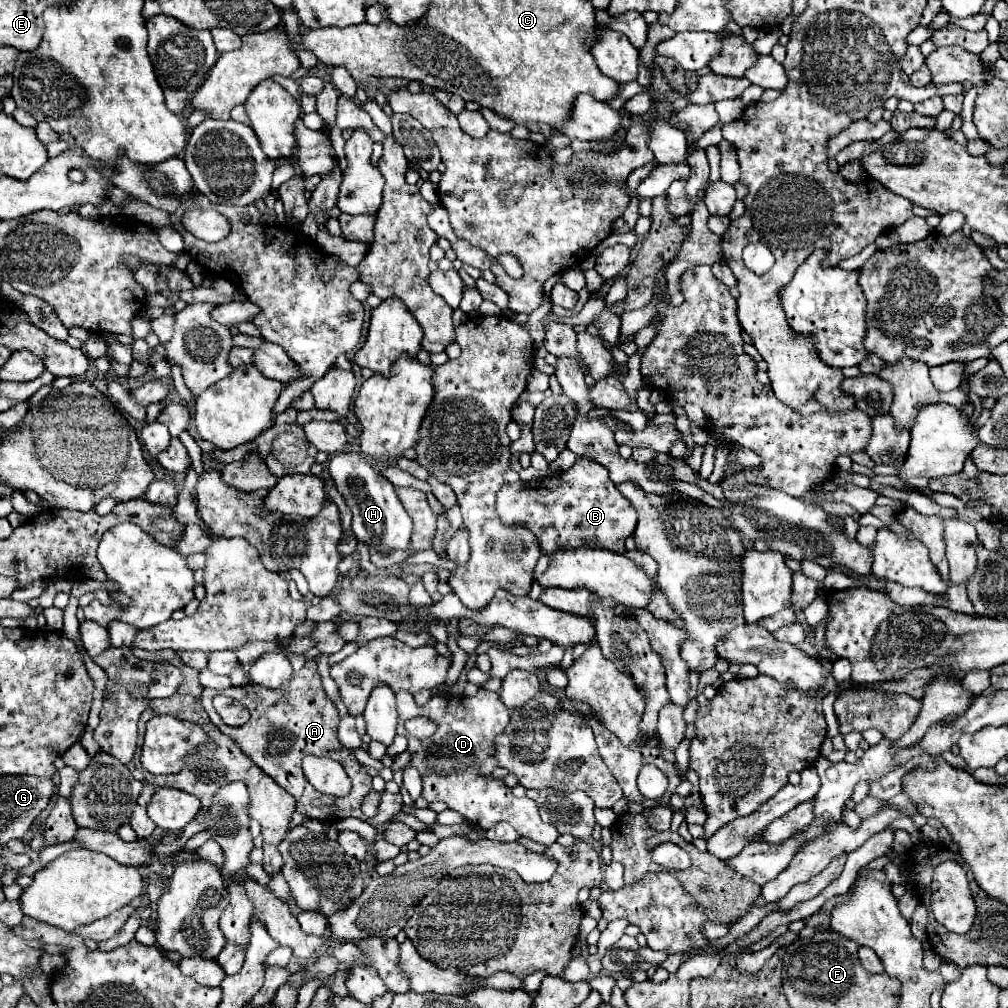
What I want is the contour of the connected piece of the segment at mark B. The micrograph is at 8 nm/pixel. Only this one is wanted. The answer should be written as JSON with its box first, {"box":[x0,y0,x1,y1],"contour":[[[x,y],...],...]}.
{"box":[495,458,637,554],"contour":[[[578,458],[569,470],[553,478],[501,486],[501,490],[497,492],[495,510],[503,524],[515,520],[529,528],[537,536],[541,550],[555,550],[555,546],[589,544],[595,548],[611,550],[615,554],[623,554],[625,540],[637,526],[635,508],[615,488],[607,468],[587,458]]]}

